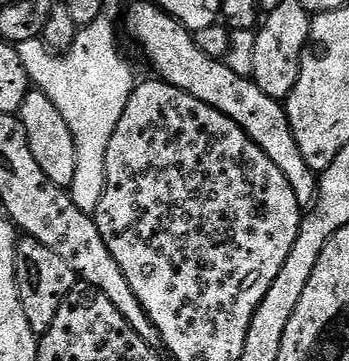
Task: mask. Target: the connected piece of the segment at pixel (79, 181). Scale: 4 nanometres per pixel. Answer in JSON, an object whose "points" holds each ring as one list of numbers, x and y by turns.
{"points":[[99,20,88,24,87,26,79,29,78,35,75,38,75,42,67,51,62,53,55,53,46,46,42,38,33,38,32,40,24,40,17,43,18,55,20,60,24,60,24,68,28,72,31,83,37,89,42,91,44,96,48,96,48,100,52,100,52,104,56,104,56,109,60,111,60,116,64,116,64,124,68,124,68,128,72,132,72,140,76,144,76,152,78,153,78,159,76,160,76,176,72,180,72,184,68,187,68,193,78,207,82,209,86,214,93,215,94,209,100,204,100,196,104,196,104,184,106,183,106,157,108,156,108,140,112,140,112,132,116,132,116,124,120,124,120,116,124,116,124,108,128,104,130,94,134,90,136,85,136,77,134,78,134,70,126,63,126,58,122,55,122,50,118,47,118,34,114,31,114,26,107,20]]}

